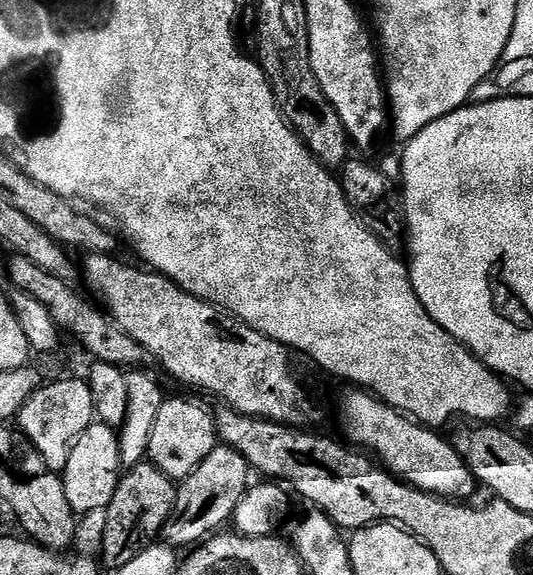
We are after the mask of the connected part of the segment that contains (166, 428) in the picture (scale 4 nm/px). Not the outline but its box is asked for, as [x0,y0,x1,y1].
[148,399,218,482]

